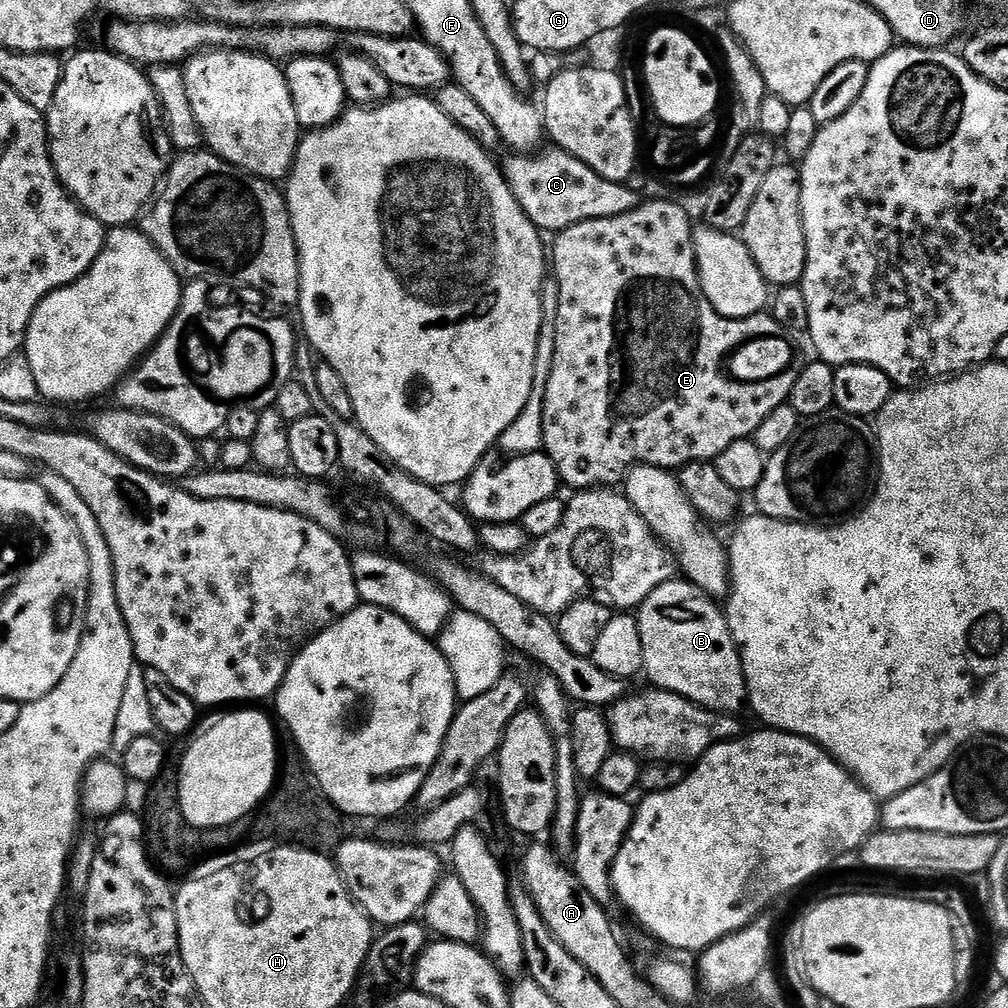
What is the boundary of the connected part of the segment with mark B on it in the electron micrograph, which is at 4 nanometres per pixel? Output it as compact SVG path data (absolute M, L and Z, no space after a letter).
M673 578L667 580L662 586L658 586L640 603L638 611L635 613L636 621L638 622L638 634L642 634L642 658L644 659L644 672L649 676L651 683L657 688L664 689L665 692L673 692L682 698L686 698L690 702L694 702L703 708L709 708L712 712L723 712L725 714L736 714L741 710L740 707L745 707L748 699L748 687L744 681L744 671L742 670L742 662L740 661L740 652L736 649L734 638L728 629L728 617L722 611L715 599L710 596L705 596L699 588L695 588L693 584L689 584L683 578Z

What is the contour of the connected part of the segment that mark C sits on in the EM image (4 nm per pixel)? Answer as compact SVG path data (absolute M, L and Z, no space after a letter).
M544 146L531 154L512 154L508 161L503 161L502 171L518 206L534 222L541 233L555 234L574 226L578 222L586 222L594 218L618 218L618 214L626 214L641 204L642 196L628 189L626 183L610 182L602 178L602 174L594 174L586 162L578 162L574 154L555 146Z

